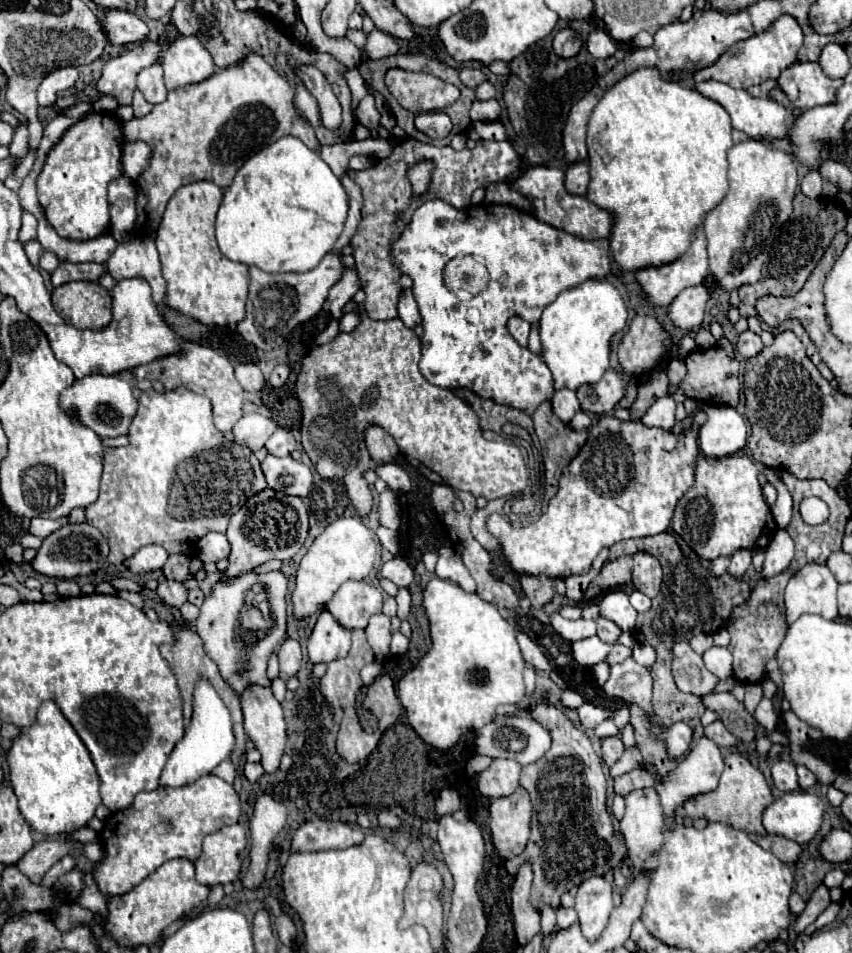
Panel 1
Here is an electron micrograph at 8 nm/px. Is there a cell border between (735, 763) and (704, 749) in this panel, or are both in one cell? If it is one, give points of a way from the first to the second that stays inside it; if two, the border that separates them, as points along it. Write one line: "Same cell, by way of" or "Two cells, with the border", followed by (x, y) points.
Two cells, with the border (676, 818), (674, 813), (681, 804), (685, 803), (685, 800), (717, 789), (724, 770), (724, 754)

